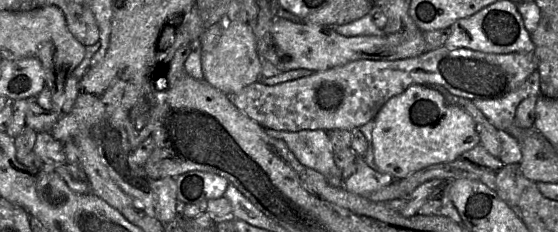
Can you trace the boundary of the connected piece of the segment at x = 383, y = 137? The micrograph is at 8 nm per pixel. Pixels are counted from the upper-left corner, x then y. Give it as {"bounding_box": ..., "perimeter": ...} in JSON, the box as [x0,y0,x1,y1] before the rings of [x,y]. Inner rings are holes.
{"bounding_box":[372,85,480,179],"perimeter":[[[411,85],[390,98],[374,118],[372,137],[377,171],[394,179],[405,179],[428,166],[454,161],[480,144],[473,118],[427,85]]]}

